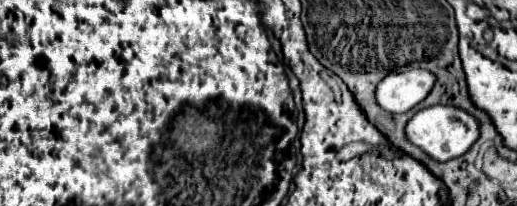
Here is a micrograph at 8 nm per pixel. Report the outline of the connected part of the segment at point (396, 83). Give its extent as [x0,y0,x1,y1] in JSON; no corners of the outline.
[376,69,436,113]

